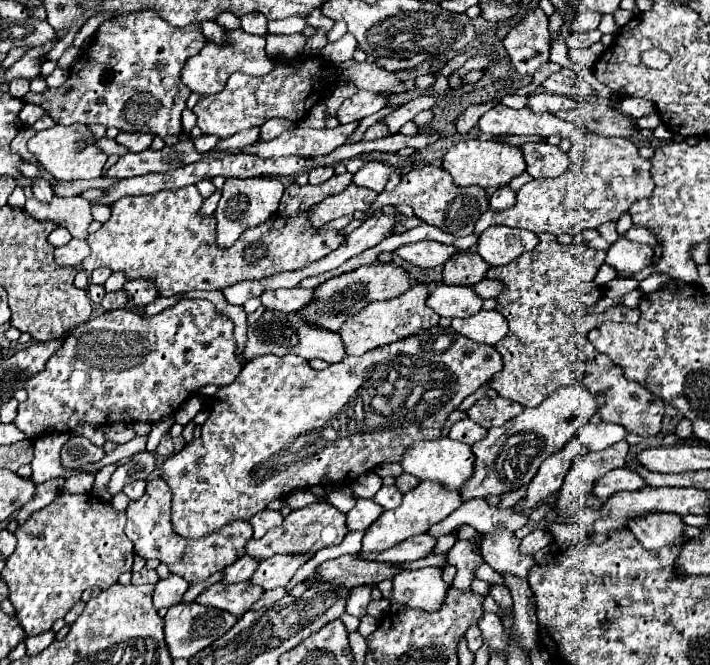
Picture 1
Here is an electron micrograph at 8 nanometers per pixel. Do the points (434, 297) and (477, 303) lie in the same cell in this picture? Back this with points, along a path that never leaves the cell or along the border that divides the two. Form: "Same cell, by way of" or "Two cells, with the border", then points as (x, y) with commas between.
Same cell, by way of (456, 293)

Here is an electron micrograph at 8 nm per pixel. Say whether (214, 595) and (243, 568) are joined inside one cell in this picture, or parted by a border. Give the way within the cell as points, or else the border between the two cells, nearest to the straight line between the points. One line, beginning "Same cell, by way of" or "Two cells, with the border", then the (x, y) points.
Two cells, with the border (221, 582), (223, 584), (236, 584), (249, 581)

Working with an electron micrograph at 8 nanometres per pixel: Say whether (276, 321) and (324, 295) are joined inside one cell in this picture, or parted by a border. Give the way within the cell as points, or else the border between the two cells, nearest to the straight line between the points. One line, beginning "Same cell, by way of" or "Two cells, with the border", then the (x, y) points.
Two cells, with the border (294, 313), (294, 315), (300, 316), (303, 320), (306, 320), (307, 324), (318, 326), (323, 330), (339, 333)

